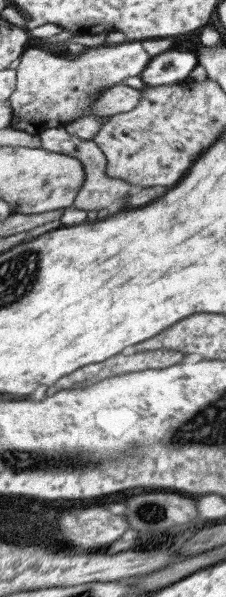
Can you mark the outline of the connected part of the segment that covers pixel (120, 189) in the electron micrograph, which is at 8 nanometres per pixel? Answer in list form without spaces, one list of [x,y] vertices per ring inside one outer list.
[[[65,127],[48,128],[40,134],[41,148],[50,150],[59,154],[66,154],[67,156],[76,158],[84,172],[83,184],[78,188],[75,196],[75,201],[72,203],[72,207],[77,210],[100,211],[101,209],[118,209],[127,210],[131,208],[127,204],[127,191],[129,190],[129,183],[118,178],[109,178],[104,173],[106,160],[104,154],[97,148],[92,140],[83,140],[75,136],[67,134]]]

